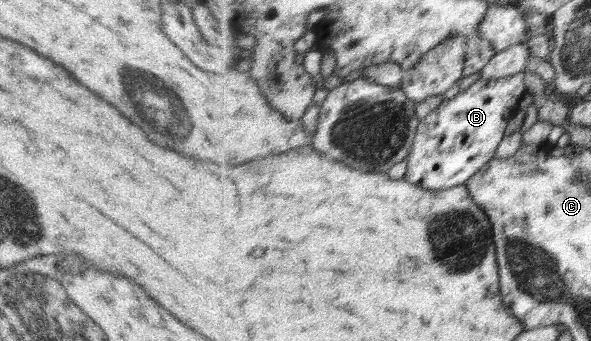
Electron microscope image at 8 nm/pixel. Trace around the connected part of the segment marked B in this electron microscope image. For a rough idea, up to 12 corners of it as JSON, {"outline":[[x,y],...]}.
{"outline":[[524,71],[422,119],[406,180],[466,184],[496,159]]}

